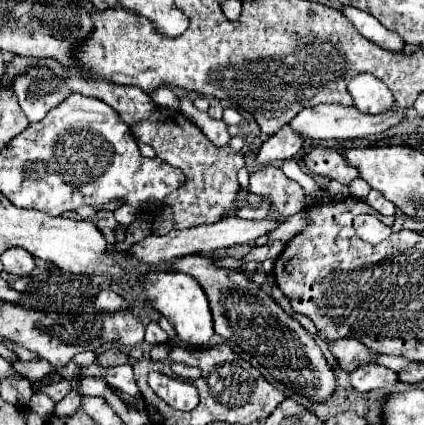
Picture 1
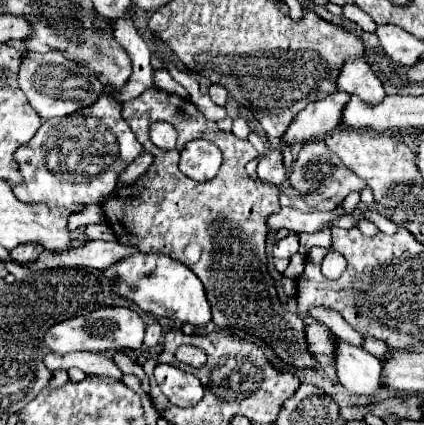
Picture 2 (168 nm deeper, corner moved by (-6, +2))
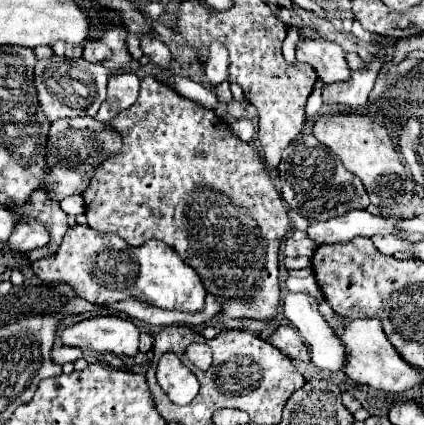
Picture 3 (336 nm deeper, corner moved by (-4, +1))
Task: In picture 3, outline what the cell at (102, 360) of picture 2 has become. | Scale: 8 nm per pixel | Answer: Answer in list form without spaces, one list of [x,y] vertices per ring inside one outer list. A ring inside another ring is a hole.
[[[60,346],[52,350],[52,358],[56,364],[66,364],[66,362],[76,362],[78,358],[82,358],[82,350],[80,348],[68,348],[68,346]]]

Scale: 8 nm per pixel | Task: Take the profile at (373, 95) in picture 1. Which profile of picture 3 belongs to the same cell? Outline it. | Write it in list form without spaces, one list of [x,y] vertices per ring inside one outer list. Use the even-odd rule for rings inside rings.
[[[300,38],[296,44],[296,58],[310,64],[324,84],[350,80],[350,68],[344,50],[336,42],[324,38]]]

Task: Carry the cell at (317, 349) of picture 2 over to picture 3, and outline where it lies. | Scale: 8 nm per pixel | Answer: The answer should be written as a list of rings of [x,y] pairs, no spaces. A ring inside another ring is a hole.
[[[278,326],[278,330],[268,338],[268,342],[280,352],[286,352],[292,360],[310,362],[310,350],[292,326]]]

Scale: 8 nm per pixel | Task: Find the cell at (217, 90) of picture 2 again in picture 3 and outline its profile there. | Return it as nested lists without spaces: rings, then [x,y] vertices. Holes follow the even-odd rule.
[[[222,44],[210,46],[210,58],[204,70],[206,70],[206,78],[212,84],[212,88],[216,88],[218,84],[222,84],[228,78],[228,52]]]

